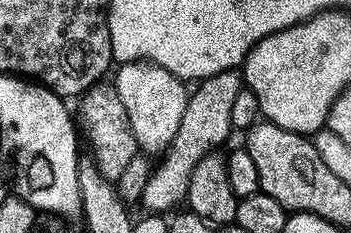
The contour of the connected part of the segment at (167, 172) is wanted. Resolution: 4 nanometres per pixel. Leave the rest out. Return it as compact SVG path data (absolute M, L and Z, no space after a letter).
M237 69L225 70L211 78L203 78L197 83L195 90L189 91L186 107L181 118L174 127L174 138L170 141L170 149L161 155L162 163L153 167L152 173L144 184L141 205L146 205L150 212L173 211L186 201L188 180L192 176L192 168L204 160L204 156L215 153L218 145L230 134L230 121L234 118L234 105L238 97L244 94L244 79Z

